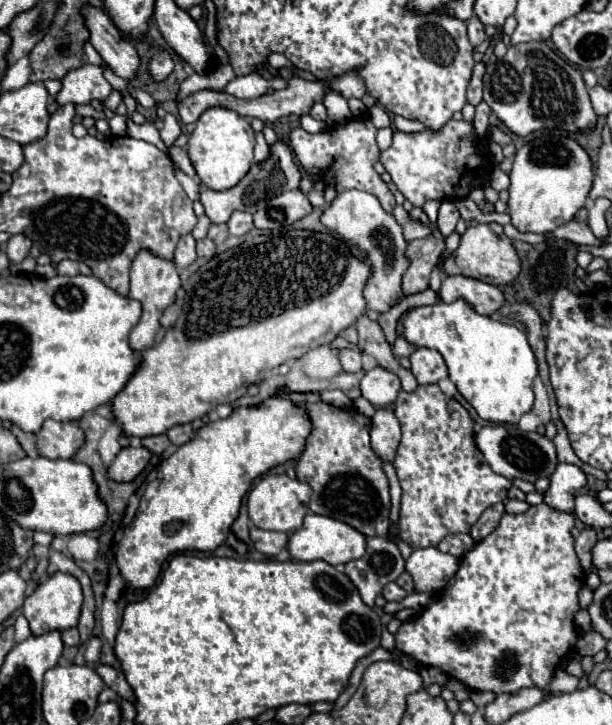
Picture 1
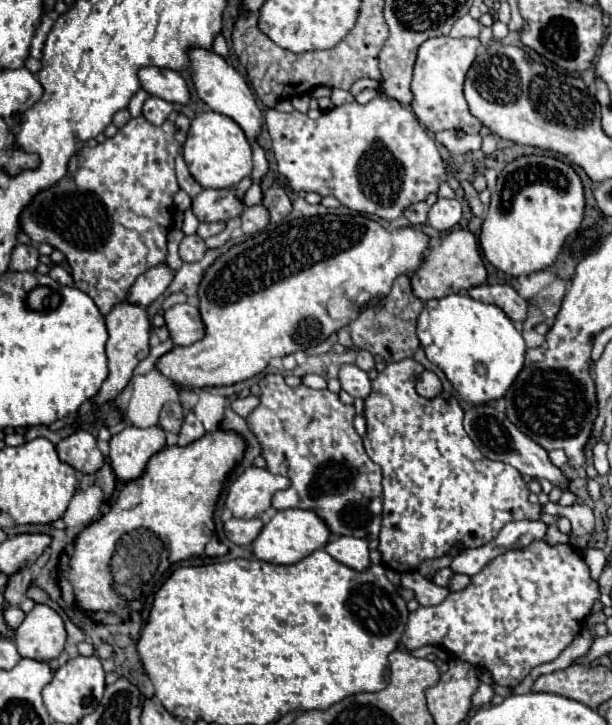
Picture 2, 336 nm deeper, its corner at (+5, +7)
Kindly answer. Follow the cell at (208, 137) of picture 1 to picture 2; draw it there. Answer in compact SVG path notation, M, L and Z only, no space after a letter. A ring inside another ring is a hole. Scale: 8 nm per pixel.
M204 111L192 119L188 139L182 145L182 153L192 177L202 187L232 187L248 177L252 171L252 149L244 131L234 119L216 111Z

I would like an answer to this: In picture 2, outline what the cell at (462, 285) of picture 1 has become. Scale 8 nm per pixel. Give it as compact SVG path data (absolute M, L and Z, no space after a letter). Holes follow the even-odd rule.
M478 285L468 289L468 295L482 303L500 307L516 323L522 323L526 319L528 303L510 285Z

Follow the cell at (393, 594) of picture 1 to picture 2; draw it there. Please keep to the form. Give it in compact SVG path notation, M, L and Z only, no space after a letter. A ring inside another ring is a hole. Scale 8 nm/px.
M410 571L410 573L402 573L402 587L412 589L414 591L414 599L420 605L438 605L446 599L446 595L450 593L446 587L438 587L432 581L428 581L426 577L422 577L418 571Z

